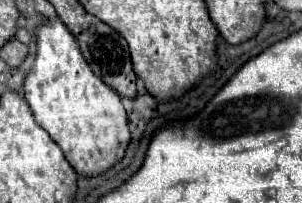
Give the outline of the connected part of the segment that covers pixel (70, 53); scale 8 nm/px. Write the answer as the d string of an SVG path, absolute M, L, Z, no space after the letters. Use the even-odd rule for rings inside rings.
M45 17L35 27L37 53L23 91L35 121L61 147L79 175L99 175L123 157L131 139L121 97L87 65L77 39L57 17Z

